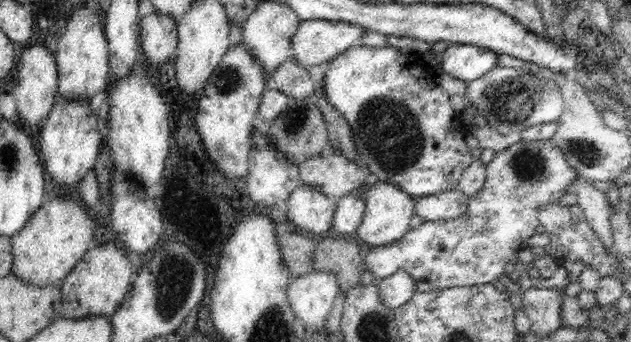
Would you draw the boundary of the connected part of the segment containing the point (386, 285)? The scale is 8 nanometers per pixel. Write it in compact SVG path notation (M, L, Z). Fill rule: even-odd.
M402 270L376 282L380 301L392 310L402 307L416 292L413 279Z

